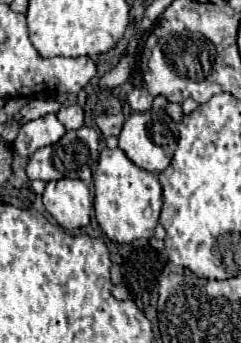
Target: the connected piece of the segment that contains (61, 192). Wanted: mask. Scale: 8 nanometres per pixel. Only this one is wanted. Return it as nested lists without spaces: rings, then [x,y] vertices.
[[[61,178],[47,182],[43,192],[45,210],[59,222],[61,228],[75,230],[89,224],[91,218],[91,198],[89,188],[83,180]]]

